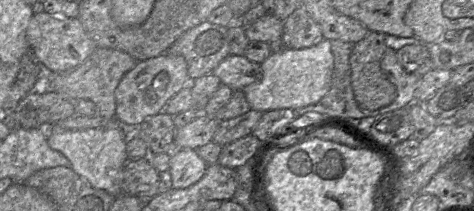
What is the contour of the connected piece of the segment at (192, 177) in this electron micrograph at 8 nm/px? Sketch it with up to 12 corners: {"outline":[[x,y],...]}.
{"outline":[[174,148],[172,188],[200,180],[208,164],[195,149]]}

